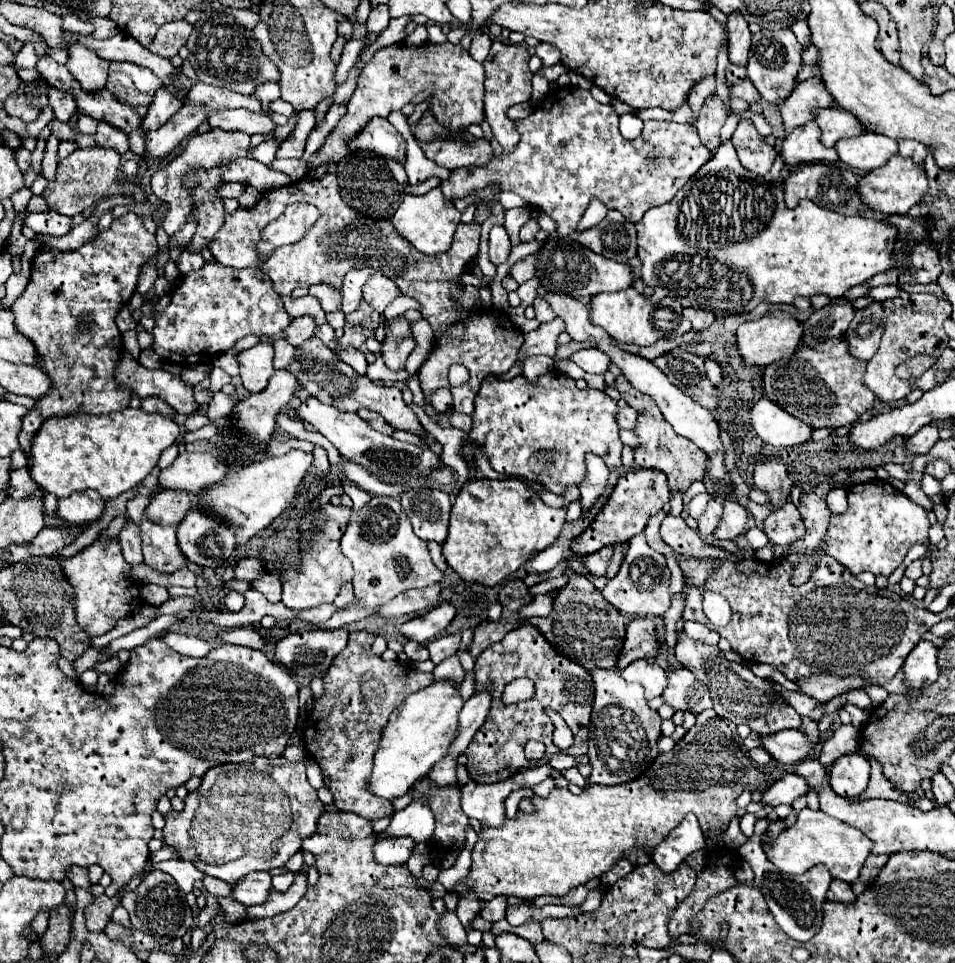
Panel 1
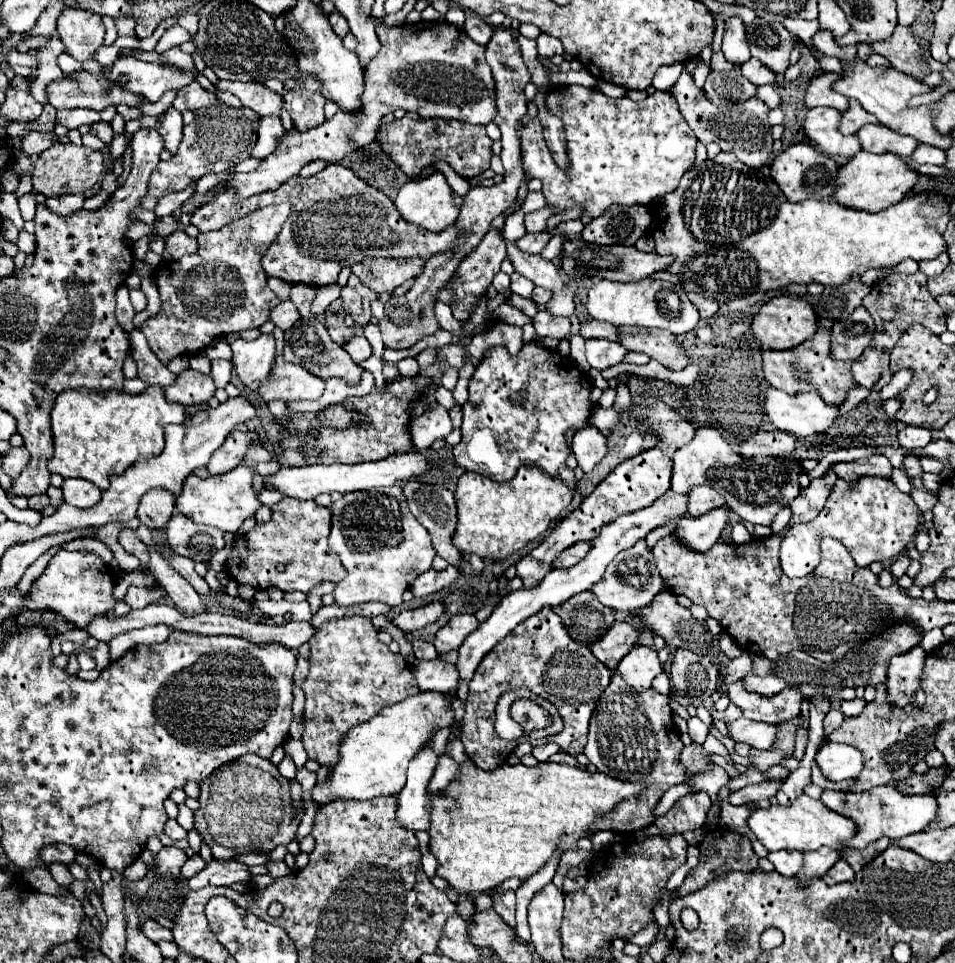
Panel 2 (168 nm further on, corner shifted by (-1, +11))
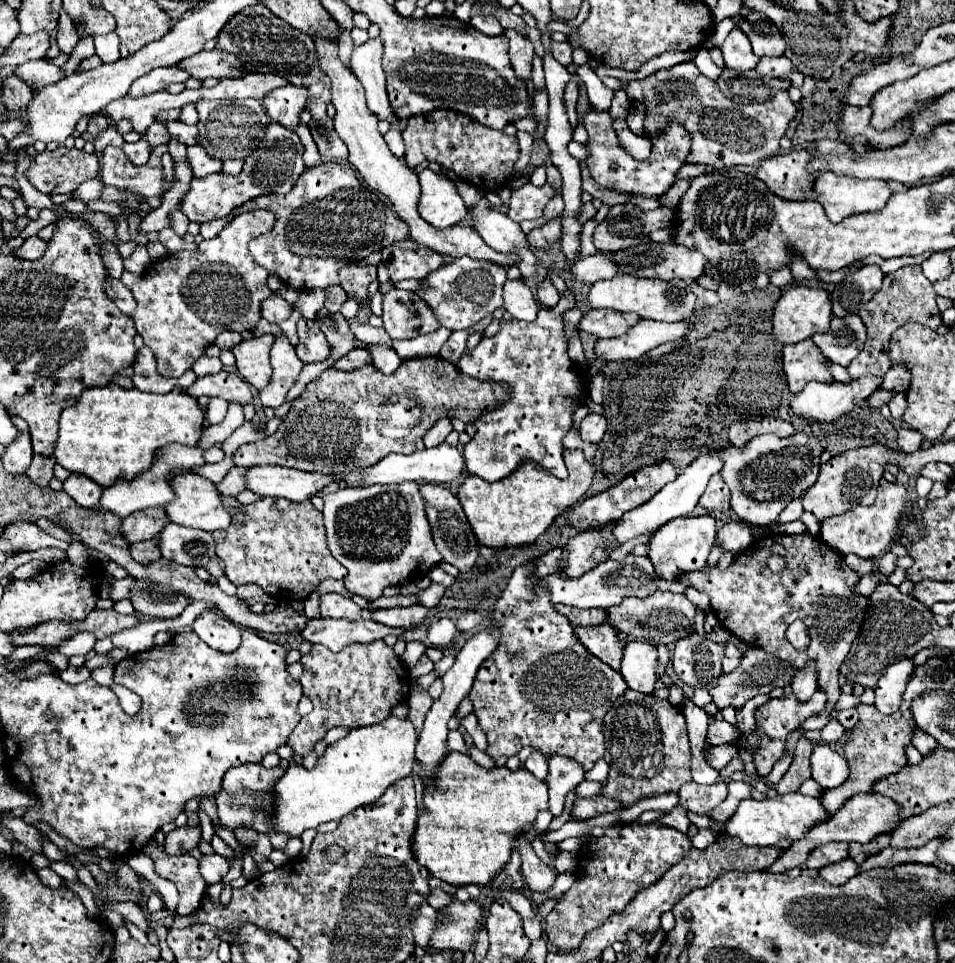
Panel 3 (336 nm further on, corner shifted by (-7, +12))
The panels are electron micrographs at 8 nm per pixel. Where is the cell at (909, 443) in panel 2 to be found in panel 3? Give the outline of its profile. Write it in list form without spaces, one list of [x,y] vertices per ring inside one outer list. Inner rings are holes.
[[[899,429],[899,435],[897,435],[897,445],[903,453],[913,453],[921,447],[921,441],[923,441],[923,435],[919,431],[913,431],[913,429]]]

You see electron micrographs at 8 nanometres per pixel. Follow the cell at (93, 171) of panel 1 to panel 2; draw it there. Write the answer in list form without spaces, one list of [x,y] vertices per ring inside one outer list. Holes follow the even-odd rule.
[[[53,144],[43,154],[37,156],[33,168],[33,188],[43,196],[63,196],[63,194],[77,194],[87,192],[97,186],[97,182],[105,174],[105,154],[101,150],[93,150],[87,146],[75,144]]]

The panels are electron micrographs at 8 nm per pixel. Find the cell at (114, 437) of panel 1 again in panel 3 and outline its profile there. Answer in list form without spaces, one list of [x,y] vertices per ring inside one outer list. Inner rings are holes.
[[[119,385],[95,387],[83,391],[79,401],[61,413],[55,459],[67,471],[87,475],[101,487],[111,487],[117,479],[135,479],[147,471],[155,463],[159,447],[167,443],[195,445],[203,425],[203,409],[181,387],[165,395],[121,389]]]

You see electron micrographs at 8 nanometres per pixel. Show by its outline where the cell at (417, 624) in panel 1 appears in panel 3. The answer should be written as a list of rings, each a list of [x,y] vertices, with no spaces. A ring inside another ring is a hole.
[[[413,605],[413,607],[395,607],[395,609],[379,609],[379,611],[371,611],[371,619],[377,623],[383,623],[387,627],[415,627],[417,623],[421,623],[427,615],[427,607],[423,605]]]

